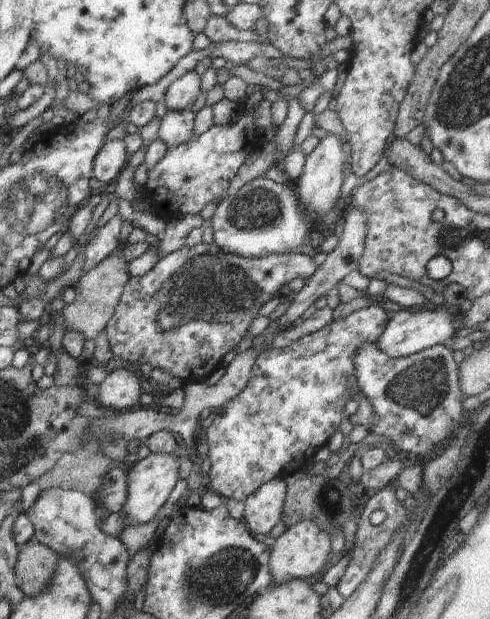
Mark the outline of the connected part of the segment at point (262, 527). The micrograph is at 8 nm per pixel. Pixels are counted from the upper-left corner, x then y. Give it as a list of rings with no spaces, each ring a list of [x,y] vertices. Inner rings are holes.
[[[283,477],[264,482],[246,498],[243,521],[252,535],[269,533],[284,515],[287,483]]]

